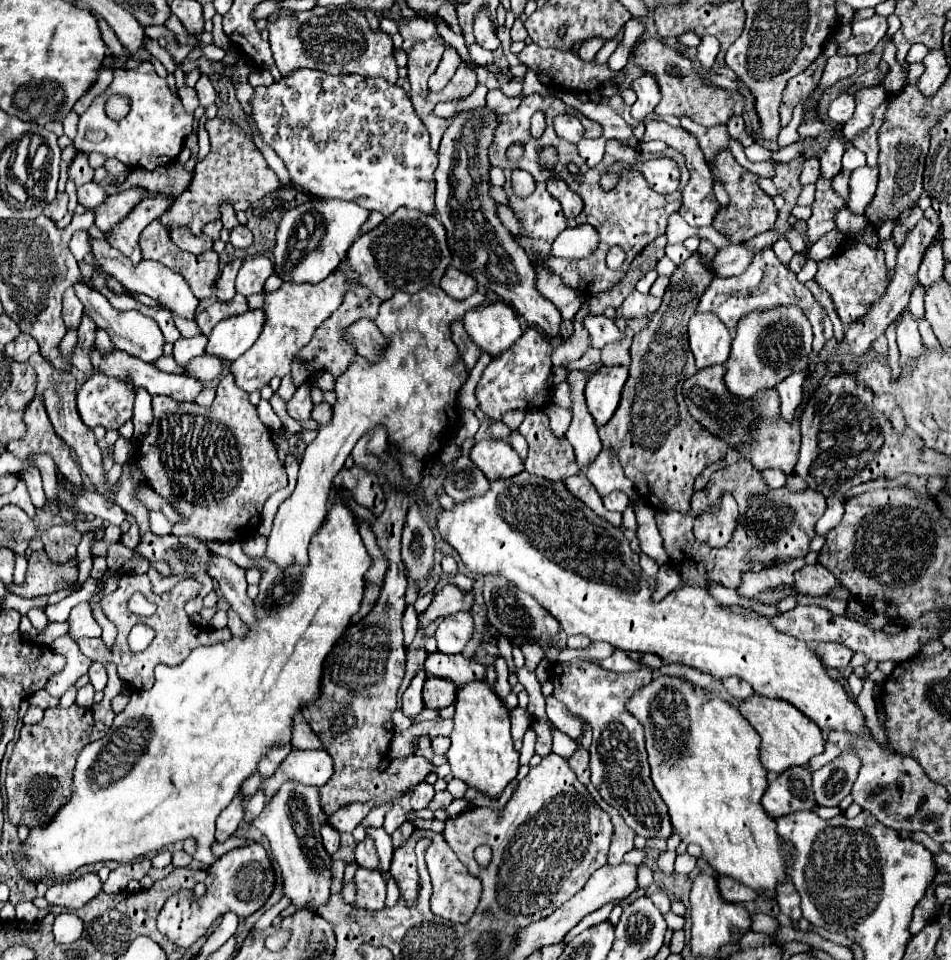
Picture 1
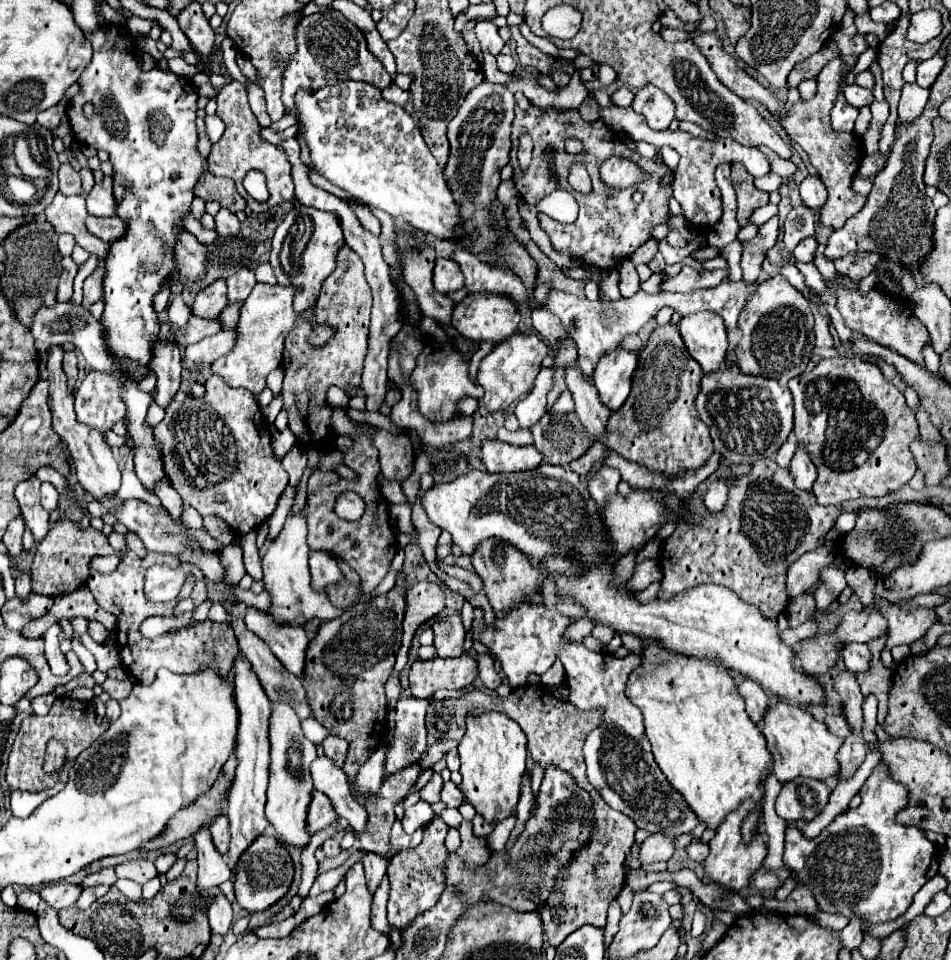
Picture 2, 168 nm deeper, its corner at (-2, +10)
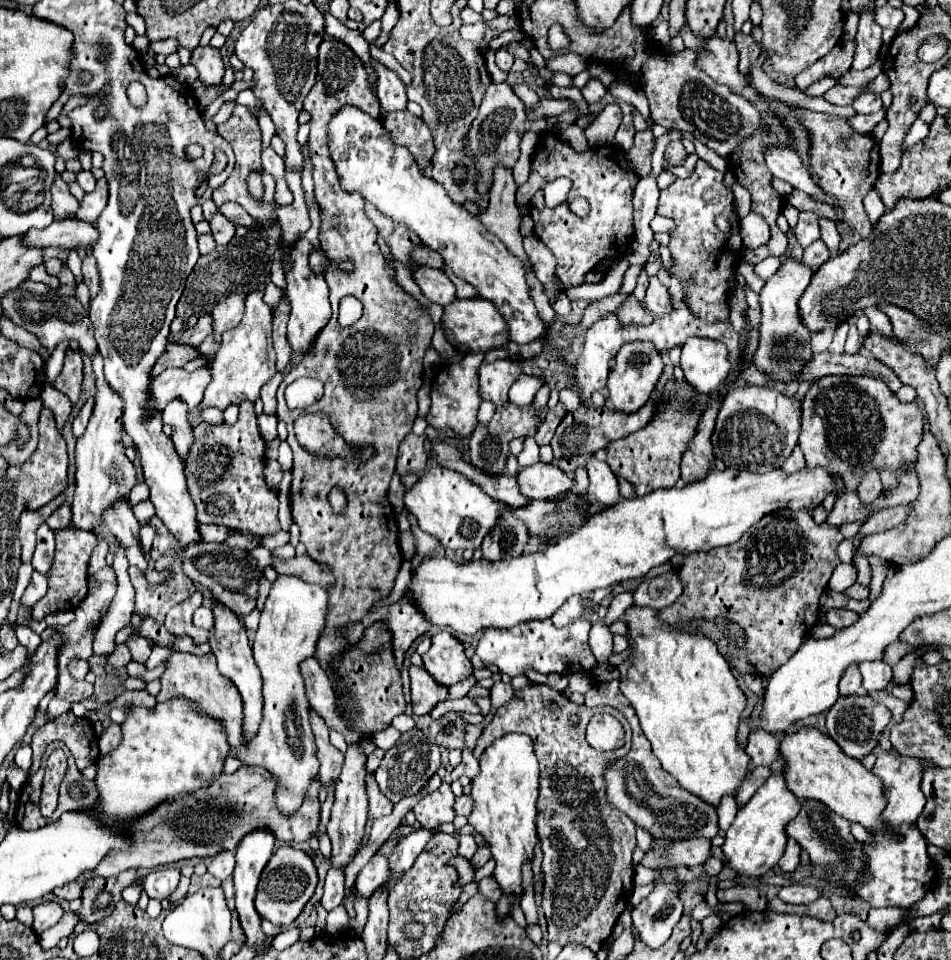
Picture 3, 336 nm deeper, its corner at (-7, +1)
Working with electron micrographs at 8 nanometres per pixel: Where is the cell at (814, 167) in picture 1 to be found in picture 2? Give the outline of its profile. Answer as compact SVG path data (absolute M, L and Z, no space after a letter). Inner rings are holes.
M808 175L802 185L800 185L800 195L806 207L810 209L820 209L826 203L826 187L822 185L822 181L814 175Z

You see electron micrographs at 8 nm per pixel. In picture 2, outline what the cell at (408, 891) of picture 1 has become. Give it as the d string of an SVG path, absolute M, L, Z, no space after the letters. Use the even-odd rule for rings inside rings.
M436 817L424 829L424 839L418 847L402 851L390 859L388 865L388 881L390 881L390 897L388 897L388 923L398 929L400 933L414 923L418 915L434 907L446 887L446 859L448 849L444 845L448 833L448 825Z

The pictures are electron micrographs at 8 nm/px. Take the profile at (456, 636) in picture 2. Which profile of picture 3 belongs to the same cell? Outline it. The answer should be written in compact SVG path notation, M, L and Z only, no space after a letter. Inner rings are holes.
M439 632L431 640L431 650L423 654L423 666L437 682L453 686L471 674L473 666L465 656L465 646L455 636Z

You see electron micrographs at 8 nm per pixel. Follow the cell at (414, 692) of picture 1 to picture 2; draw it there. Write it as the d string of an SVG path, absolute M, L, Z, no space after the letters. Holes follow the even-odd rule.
M400 699L396 705L396 729L392 741L388 743L386 763L384 763L384 777L390 777L404 767L420 763L422 755L426 753L426 727L424 717L428 709L427 699Z

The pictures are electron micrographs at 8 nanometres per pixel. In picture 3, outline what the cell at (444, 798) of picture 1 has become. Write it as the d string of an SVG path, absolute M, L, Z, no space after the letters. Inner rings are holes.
M467 794L455 798L455 814L461 814L461 816L471 814L471 798Z

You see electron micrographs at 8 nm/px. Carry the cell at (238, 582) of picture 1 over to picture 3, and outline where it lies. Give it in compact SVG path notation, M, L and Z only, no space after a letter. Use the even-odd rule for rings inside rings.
M311 656L299 664L299 670L305 680L305 694L307 694L311 708L315 708L315 712L319 712L319 716L323 716L323 720L327 720L329 728L341 732L348 744L358 743L362 737L361 734L350 731L345 722L341 722L341 714L337 714L339 712L337 696L333 692L331 680L329 680L327 672L321 668L321 664Z

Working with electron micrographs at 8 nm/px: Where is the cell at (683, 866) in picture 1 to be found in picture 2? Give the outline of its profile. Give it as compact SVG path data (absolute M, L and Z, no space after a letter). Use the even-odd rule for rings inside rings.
M692 841L692 843L686 847L686 853L688 853L688 857L690 857L692 861L702 863L702 861L706 859L706 855L708 855L708 845L706 845L706 843L696 843L696 841Z

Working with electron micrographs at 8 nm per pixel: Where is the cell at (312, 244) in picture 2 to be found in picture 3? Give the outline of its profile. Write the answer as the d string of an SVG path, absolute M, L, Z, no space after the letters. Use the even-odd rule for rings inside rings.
M311 200L311 228L299 236L289 252L291 258L291 268L285 270L285 278L287 278L287 296L291 300L291 318L289 318L289 326L287 326L287 338L291 342L293 348L293 358L291 362L299 360L299 352L303 352L305 348L309 348L309 344L313 342L313 338L317 336L317 332L327 324L327 320L331 318L331 306L329 306L329 286L325 282L325 278L321 274L315 274L313 268L309 266L309 256L313 250L321 248L319 242L319 226L321 226L321 218L319 212L315 212L313 200Z

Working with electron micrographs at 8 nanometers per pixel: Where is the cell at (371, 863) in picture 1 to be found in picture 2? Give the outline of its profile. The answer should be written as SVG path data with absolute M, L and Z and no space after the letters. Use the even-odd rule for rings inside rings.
M368 853L364 859L362 859L362 865L366 869L366 883L370 887L370 893L374 893L382 881L382 877L386 875L386 867L388 867L388 861L376 853Z

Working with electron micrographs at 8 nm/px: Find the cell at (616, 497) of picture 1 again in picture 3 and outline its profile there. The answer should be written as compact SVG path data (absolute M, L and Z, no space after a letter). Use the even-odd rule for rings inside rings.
M591 458L587 462L587 472L589 472L589 488L587 488L589 500L595 500L605 506L611 506L621 500L617 476L611 472L607 462Z

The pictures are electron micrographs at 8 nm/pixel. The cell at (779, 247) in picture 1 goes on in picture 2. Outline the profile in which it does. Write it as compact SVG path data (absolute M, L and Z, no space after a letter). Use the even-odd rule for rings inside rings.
M806 205L794 207L784 221L784 243L786 243L786 247L792 251L802 239L814 235L814 227L816 227L814 211L808 209Z

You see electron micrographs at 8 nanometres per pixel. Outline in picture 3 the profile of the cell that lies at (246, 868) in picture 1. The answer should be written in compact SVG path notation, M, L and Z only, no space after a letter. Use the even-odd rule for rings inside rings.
M281 846L275 850L275 854L261 872L255 896L255 908L259 916L269 920L271 924L287 926L301 914L307 900L313 896L315 886L317 886L317 870L313 866L313 860L305 852L293 846Z

